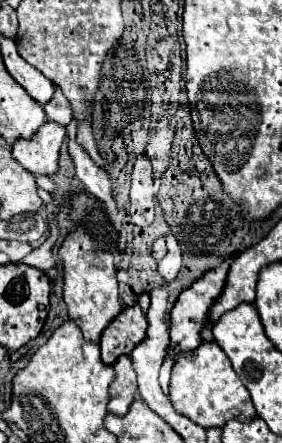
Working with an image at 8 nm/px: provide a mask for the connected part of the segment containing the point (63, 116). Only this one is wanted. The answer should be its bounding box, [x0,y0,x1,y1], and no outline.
[43,88,71,128]

